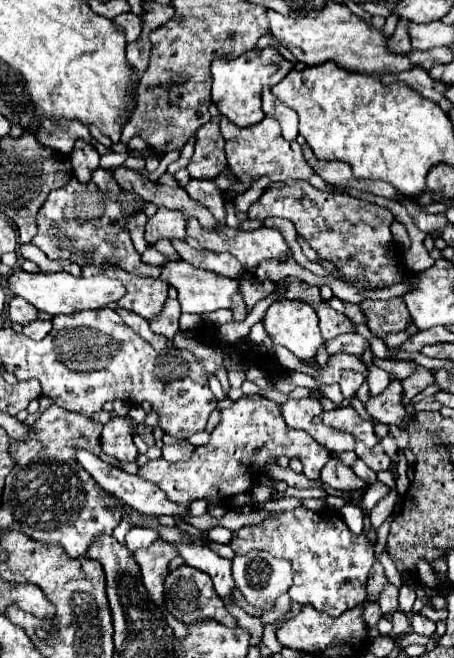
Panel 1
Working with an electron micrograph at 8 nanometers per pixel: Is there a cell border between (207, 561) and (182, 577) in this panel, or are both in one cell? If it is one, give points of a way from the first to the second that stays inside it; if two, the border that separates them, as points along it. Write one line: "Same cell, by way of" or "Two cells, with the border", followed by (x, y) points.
Two cells, with the border (185, 565), (208, 574), (208, 577), (212, 578), (216, 593), (226, 603)

